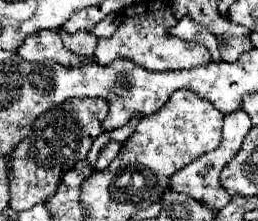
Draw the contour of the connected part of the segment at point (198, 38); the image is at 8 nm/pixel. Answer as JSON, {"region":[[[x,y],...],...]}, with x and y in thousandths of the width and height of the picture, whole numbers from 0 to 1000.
{"region":[[[709,77],[671,131],[655,131],[663,158],[694,167],[694,176],[717,176],[717,186],[748,186],[748,195],[771,195],[787,213],[810,222],[826,276],[857,276],[849,267],[849,213],[841,213],[841,176],[826,167],[826,149],[810,131],[795,131],[787,113],[756,104],[748,86],[733,77]]]}

